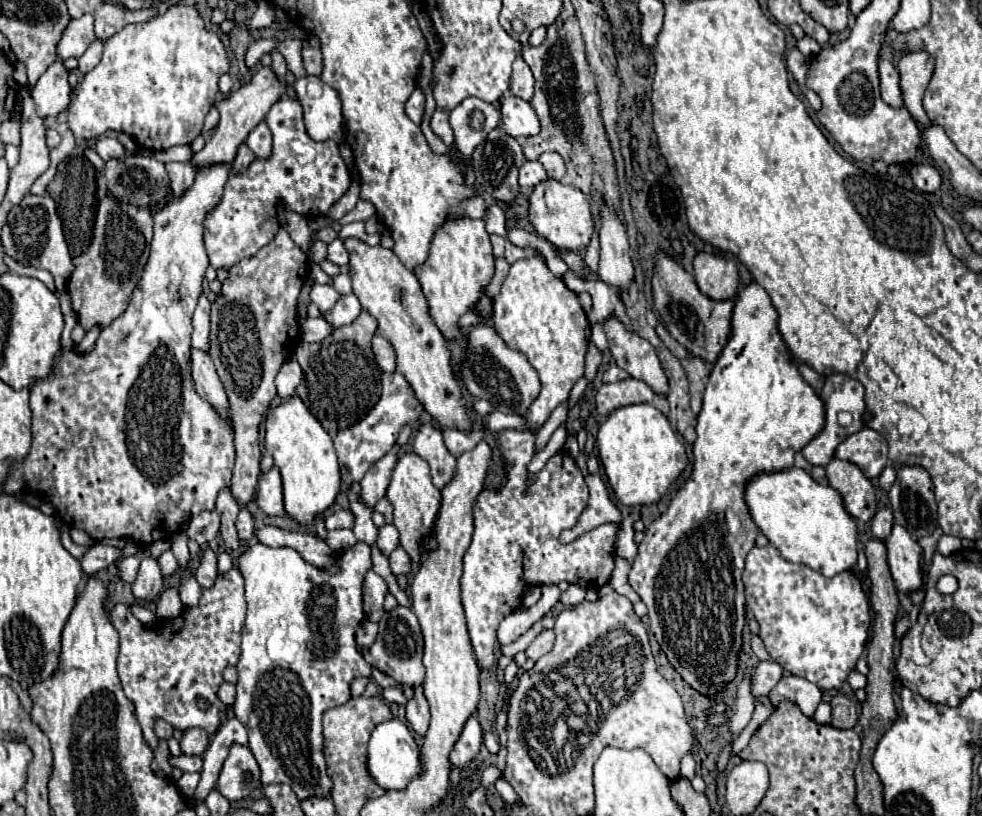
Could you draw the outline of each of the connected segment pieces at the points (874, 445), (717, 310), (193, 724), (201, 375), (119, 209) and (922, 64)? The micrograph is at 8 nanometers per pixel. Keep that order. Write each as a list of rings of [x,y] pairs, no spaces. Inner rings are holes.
[[[864,426],[860,432],[850,434],[834,456],[856,464],[866,478],[876,478],[888,464],[888,442],[880,432]]]
[[[658,250],[654,256],[654,274],[652,274],[652,298],[654,308],[658,310],[662,322],[666,324],[672,338],[676,338],[688,352],[700,356],[706,362],[716,362],[724,344],[730,336],[730,318],[732,318],[732,300],[712,300],[704,296],[692,274],[688,274],[672,256],[664,250]]]
[[[232,566],[226,574],[218,574],[212,588],[202,588],[202,596],[198,606],[184,608],[180,616],[162,620],[158,618],[152,626],[142,624],[138,618],[132,618],[128,608],[118,602],[108,610],[108,618],[112,626],[120,634],[120,654],[118,654],[118,674],[124,686],[124,694],[134,702],[136,706],[136,718],[142,726],[144,742],[156,750],[158,736],[154,734],[154,722],[166,720],[174,728],[186,732],[188,728],[204,728],[210,736],[214,736],[220,728],[220,724],[226,720],[226,706],[218,700],[216,692],[218,686],[224,682],[222,670],[228,664],[236,664],[240,656],[240,630],[246,617],[246,600],[244,596],[244,578],[242,572]],[[198,698],[206,698],[212,708],[208,712],[202,712],[196,704]]]
[[[192,348],[190,360],[192,360],[192,380],[196,386],[196,392],[204,400],[208,400],[222,416],[228,416],[230,414],[228,396],[224,392],[224,386],[220,384],[220,378],[216,374],[216,368],[208,352],[200,352],[198,348]]]
[[[104,196],[98,206],[94,240],[90,248],[74,258],[74,272],[68,282],[68,294],[72,308],[78,314],[78,322],[90,330],[92,326],[108,326],[116,320],[128,304],[128,298],[138,284],[142,268],[148,260],[152,242],[152,214],[146,208],[120,204],[112,196]]]
[[[924,50],[908,52],[898,62],[904,108],[924,128],[928,128],[928,124],[932,124],[932,120],[926,116],[926,112],[922,108],[922,96],[932,78],[932,72],[934,72],[934,58]]]

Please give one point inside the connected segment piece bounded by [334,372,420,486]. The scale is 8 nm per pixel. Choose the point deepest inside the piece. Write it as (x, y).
(360, 447)

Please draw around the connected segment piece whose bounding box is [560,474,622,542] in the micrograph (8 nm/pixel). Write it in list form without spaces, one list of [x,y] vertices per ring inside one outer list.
[[[588,474],[586,484],[590,488],[588,506],[580,514],[578,524],[572,530],[566,530],[562,534],[562,538],[560,538],[562,542],[570,542],[570,540],[586,534],[586,532],[590,532],[592,528],[596,528],[596,522],[602,522],[602,524],[612,522],[612,524],[618,524],[618,526],[622,522],[622,514],[616,508],[616,504],[610,500],[610,494],[608,494],[602,478],[598,474]]]

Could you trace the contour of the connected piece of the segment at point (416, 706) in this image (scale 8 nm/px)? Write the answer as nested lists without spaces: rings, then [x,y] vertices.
[[[414,686],[414,696],[406,702],[406,718],[412,724],[416,734],[420,736],[426,734],[428,722],[430,722],[430,708],[422,686]]]

